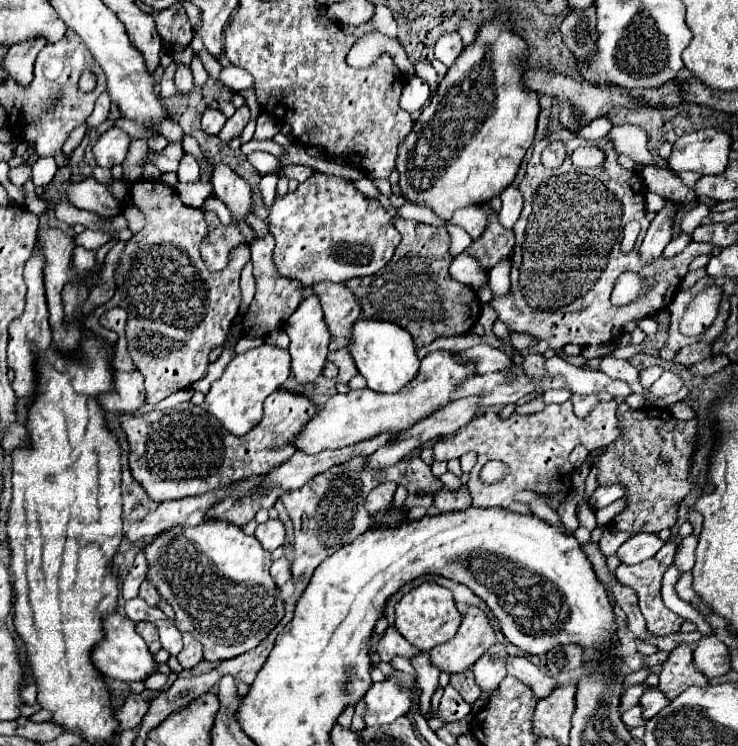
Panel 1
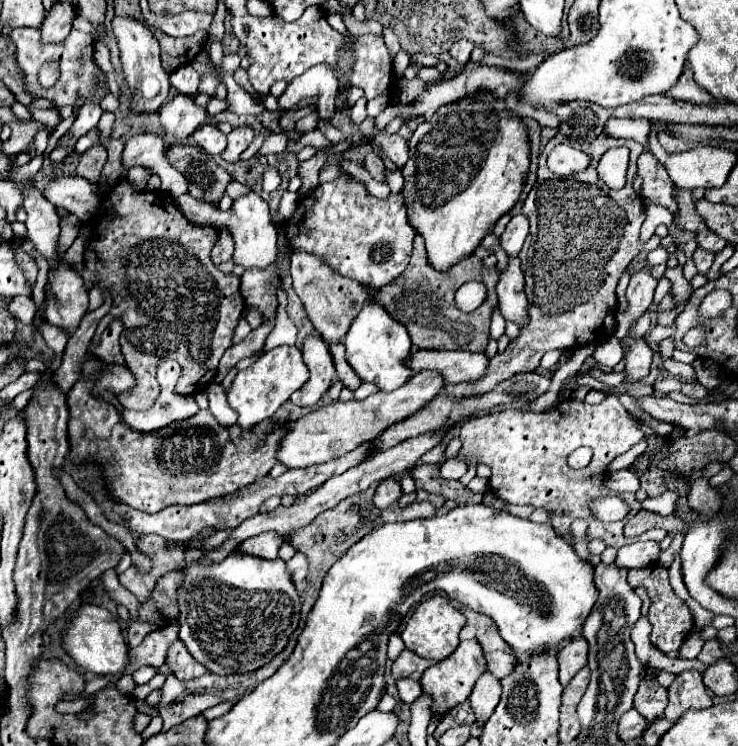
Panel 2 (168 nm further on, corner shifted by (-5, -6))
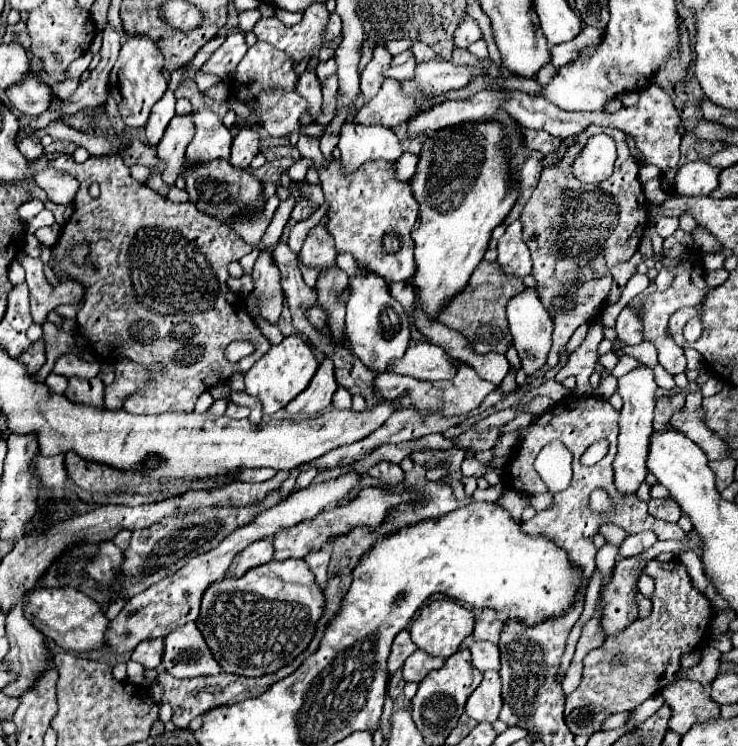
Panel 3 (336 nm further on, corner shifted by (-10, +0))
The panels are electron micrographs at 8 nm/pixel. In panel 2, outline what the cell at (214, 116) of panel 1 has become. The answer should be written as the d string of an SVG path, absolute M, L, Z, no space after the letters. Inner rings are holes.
M203 125L193 133L195 145L199 145L209 155L219 155L227 147L227 137L213 125Z

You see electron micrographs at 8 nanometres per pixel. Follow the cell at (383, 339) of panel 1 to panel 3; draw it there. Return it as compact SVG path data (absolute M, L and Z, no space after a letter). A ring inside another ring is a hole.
M366 271L366 275L350 277L350 299L346 303L350 311L350 323L346 313L346 333L348 333L348 347L350 351L374 373L384 373L388 369L388 363L392 359L398 359L404 355L404 351L410 345L410 321L404 313L402 305L390 295L388 283L374 275L372 271Z

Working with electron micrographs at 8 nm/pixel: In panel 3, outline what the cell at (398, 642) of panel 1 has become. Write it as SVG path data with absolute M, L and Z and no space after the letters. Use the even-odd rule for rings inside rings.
M418 649L406 659L406 663L402 667L402 677L404 677L404 681L420 683L432 669L440 669L442 665L444 665L442 657L430 657L428 653Z

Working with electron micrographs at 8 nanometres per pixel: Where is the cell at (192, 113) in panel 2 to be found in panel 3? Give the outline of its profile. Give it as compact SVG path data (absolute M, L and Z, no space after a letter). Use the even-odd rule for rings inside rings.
M192 113L188 115L174 115L174 119L170 121L162 141L158 143L158 157L164 159L166 163L166 171L162 173L162 179L166 183L174 183L182 163L184 163L184 151L188 141L192 141L194 137L194 119Z

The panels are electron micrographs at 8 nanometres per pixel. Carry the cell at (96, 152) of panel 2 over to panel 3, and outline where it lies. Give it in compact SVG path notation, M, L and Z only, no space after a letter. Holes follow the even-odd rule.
M56 155L50 165L74 175L82 185L74 199L74 213L56 243L56 251L64 251L64 257L58 257L62 261L60 269L86 287L86 303L76 317L78 327L82 333L88 333L90 347L96 355L128 357L152 371L146 387L126 399L124 410L134 415L192 413L200 393L230 379L236 371L246 373L270 349L270 341L260 333L240 297L232 293L226 283L230 277L226 269L228 263L250 253L250 247L228 227L228 223L214 221L200 213L190 201L172 203L150 187L140 185L130 175L130 167L124 165L120 155L90 157L86 163L76 163L72 155ZM92 183L100 185L98 197L88 193ZM80 241L86 241L92 249L90 261L82 267L68 255ZM238 339L246 339L256 347L250 361L244 361L244 367L236 367L224 357L224 349Z

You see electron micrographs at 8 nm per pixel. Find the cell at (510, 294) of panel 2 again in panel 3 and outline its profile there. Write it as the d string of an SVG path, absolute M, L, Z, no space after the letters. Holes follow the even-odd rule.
M526 287L522 293L514 295L508 301L506 317L508 317L508 323L510 323L510 333L512 333L514 345L518 349L518 357L522 361L522 369L530 375L546 363L546 353L552 345L552 319L548 315L548 311L542 307L534 287Z

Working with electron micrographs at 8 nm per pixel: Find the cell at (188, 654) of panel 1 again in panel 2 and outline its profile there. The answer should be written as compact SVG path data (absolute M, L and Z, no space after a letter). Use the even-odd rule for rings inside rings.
M177 639L175 643L169 645L165 663L169 665L171 673L181 681L191 681L191 679L201 677L201 675L207 673L207 669L191 657L191 653L187 651L187 647L181 639Z

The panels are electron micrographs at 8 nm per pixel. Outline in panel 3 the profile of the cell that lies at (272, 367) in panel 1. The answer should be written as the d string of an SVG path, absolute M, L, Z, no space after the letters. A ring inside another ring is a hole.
M288 335L280 345L272 345L266 355L262 355L246 373L246 393L258 397L264 413L276 413L286 407L300 391L306 389L310 379L318 369L308 343L298 335Z

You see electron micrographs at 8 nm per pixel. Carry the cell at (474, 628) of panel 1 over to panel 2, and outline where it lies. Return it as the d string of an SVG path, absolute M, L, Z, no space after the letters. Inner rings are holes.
M475 639L461 641L459 647L447 659L429 667L421 677L421 689L433 701L431 703L431 717L437 717L441 721L455 705L463 703L471 695L471 689L481 673L485 673L485 659L483 659L483 649Z

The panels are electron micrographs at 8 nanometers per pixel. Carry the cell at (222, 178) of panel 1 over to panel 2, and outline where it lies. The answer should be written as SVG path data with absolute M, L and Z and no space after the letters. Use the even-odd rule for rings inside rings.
M255 191L233 201L233 207L229 211L221 211L210 203L197 201L187 193L177 197L175 205L181 209L181 213L191 223L209 225L209 227L223 227L225 225L235 239L235 253L233 253L235 265L241 265L243 269L265 269L277 261L277 229L271 223L269 205Z

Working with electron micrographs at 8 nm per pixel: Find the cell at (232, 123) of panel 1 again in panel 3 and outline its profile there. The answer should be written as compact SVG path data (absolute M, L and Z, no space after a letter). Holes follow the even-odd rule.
M242 127L238 131L238 135L234 137L232 149L230 149L230 163L238 169L244 169L250 165L250 161L254 159L254 155L258 153L258 133L250 127Z

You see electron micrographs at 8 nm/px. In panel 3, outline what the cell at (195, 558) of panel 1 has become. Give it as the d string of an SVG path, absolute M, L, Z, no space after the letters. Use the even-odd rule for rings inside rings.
M302 559L270 561L266 565L258 565L258 569L250 569L250 573L244 573L242 577L224 577L222 581L210 585L210 589L206 589L202 595L200 617L196 625L206 645L210 647L212 657L218 661L224 673L260 677L288 665L306 649L312 639L316 621L322 615L322 609L324 595L316 585L312 571Z

